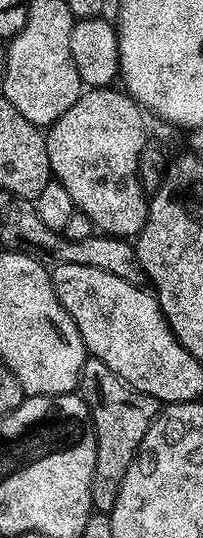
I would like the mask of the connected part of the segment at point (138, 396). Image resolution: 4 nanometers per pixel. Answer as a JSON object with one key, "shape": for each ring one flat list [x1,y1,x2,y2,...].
{"shape":[[91,357,85,358,78,391,88,407,88,411,92,414,92,424,96,430,96,464,92,474,92,506,97,512,111,513,118,501,118,489,126,477,126,469,130,469,130,465,136,460,136,454,140,452,142,441,146,437,150,425,160,414,162,404,154,397,134,389,129,383,124,383,114,372,106,369,106,365,102,365,102,361]]}

